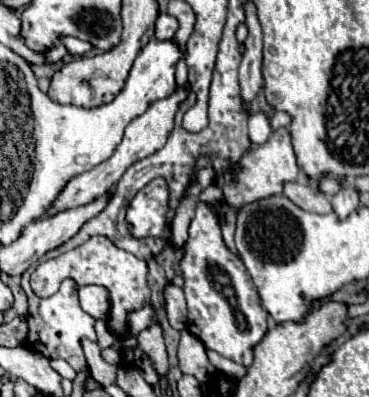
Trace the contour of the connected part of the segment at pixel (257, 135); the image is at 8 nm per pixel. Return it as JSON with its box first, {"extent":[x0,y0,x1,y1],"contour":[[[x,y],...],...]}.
{"extent":[249,113,273,145],"contour":[[[265,113],[249,115],[249,139],[253,145],[263,145],[271,137],[273,129],[269,125],[269,117]]]}

